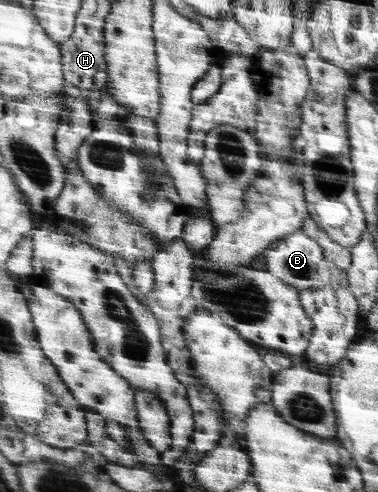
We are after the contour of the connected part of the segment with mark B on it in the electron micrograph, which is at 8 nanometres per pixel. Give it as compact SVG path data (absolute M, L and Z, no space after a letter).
M304 230L283 237L279 243L266 252L268 269L274 274L292 283L302 292L328 286L338 288L351 287L351 281L347 270L342 269L333 261L329 261L326 250L322 244L309 236Z

